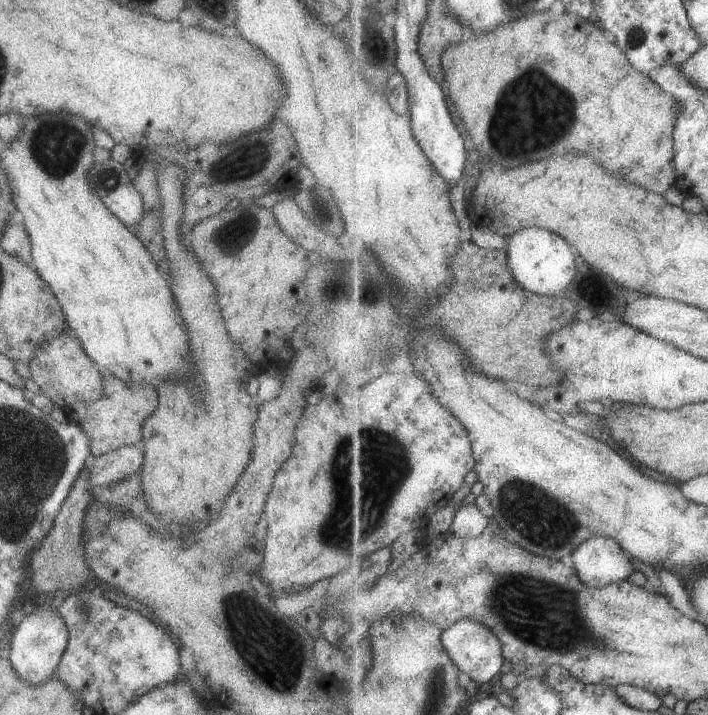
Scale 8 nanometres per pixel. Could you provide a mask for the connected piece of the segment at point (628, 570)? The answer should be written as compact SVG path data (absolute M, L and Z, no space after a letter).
M592 534L591 538L580 544L571 556L581 580L592 587L607 588L609 584L625 582L634 570L629 560L630 554L622 547L622 544L614 538L601 536L601 534Z

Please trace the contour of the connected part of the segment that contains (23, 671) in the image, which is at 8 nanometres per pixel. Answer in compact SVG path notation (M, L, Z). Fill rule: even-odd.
M30 605L26 609L26 615L17 624L10 635L10 649L8 661L11 663L13 672L29 684L43 684L47 678L54 676L59 659L63 654L67 644L67 628L61 620L61 616L53 610L52 607L47 611L41 607Z

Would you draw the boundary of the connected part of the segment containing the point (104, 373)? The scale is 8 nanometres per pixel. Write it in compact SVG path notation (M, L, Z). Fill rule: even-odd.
M96 366L101 374L102 393L99 400L90 403L77 403L75 414L67 414L87 436L90 457L101 453L131 446L142 440L142 422L157 408L155 390L149 384L127 384L115 378L106 368Z

